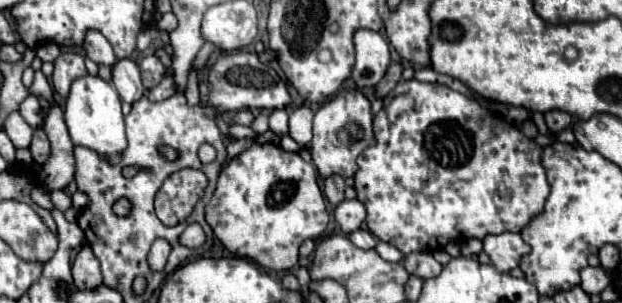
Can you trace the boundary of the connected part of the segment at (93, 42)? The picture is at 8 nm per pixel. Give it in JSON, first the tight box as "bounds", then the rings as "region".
{"bounds":[82,30,118,68],"region":[[[90,30],[86,34],[86,40],[84,40],[82,48],[86,50],[86,56],[90,60],[94,60],[98,66],[110,66],[112,68],[114,62],[118,62],[110,42],[102,34],[98,34],[96,30]]]}

